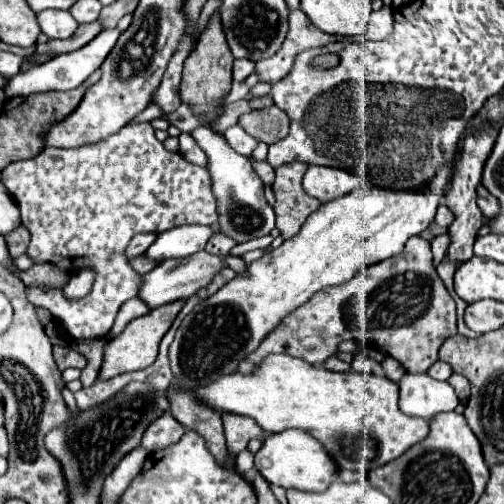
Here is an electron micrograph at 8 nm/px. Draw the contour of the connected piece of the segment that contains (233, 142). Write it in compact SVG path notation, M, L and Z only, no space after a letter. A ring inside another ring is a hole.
M240 125L230 127L230 129L224 133L224 137L228 139L230 147L232 147L236 153L240 153L240 155L250 155L252 149L254 149L256 143L258 143L258 141L256 141L254 137L250 137Z

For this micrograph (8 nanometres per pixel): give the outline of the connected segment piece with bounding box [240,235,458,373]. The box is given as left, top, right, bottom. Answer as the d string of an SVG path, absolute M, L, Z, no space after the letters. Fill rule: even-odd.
M416 235L408 239L404 249L392 259L364 267L364 271L354 275L348 283L326 287L308 299L308 303L288 313L280 325L266 335L264 343L240 361L240 371L252 373L270 353L288 353L310 365L322 365L336 353L340 341L352 339L384 351L400 361L406 371L426 373L438 361L442 343L456 333L456 303L432 265L430 243Z

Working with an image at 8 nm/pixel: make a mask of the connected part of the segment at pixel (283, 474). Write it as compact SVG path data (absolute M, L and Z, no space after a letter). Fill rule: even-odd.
M286 429L282 433L272 433L264 439L260 451L254 455L254 467L272 485L284 489L300 489L320 493L336 479L336 463L326 453L322 443L300 429Z

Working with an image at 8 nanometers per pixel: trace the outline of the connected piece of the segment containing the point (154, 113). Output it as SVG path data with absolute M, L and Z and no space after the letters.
M148 105L144 111L138 113L138 115L132 120L133 123L138 122L150 122L153 119L159 118L162 115L162 111L158 111L156 105Z

